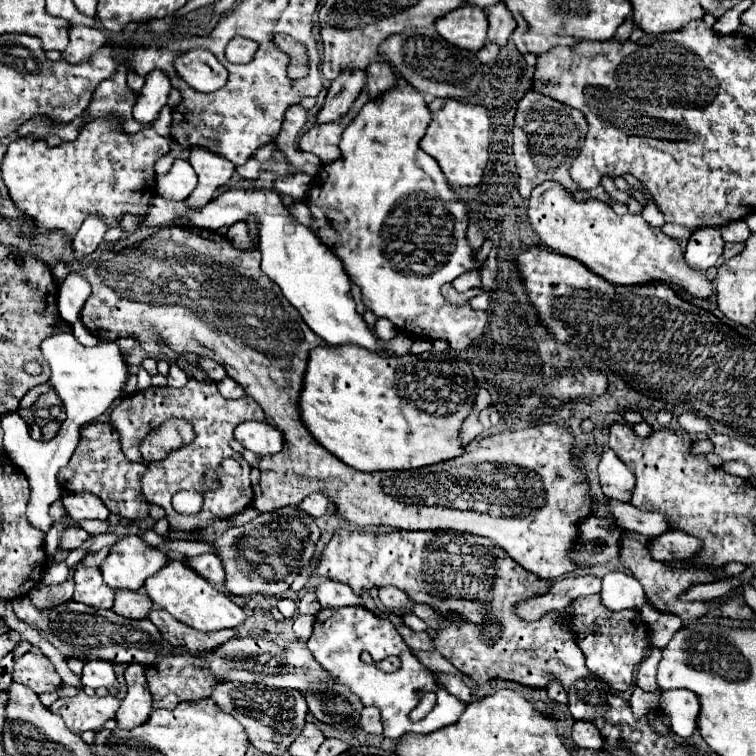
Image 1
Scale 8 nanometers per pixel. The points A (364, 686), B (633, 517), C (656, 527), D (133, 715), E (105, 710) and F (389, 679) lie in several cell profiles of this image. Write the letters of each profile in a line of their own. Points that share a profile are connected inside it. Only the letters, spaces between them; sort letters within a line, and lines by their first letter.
A F
B C
D
E

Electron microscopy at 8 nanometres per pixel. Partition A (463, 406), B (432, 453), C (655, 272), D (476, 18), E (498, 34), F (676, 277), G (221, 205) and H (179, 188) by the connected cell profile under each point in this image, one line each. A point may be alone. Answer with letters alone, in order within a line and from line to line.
A B
C F
D
E
G
H

